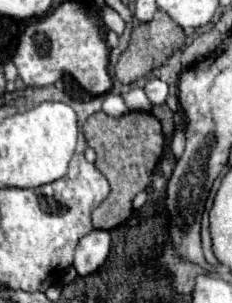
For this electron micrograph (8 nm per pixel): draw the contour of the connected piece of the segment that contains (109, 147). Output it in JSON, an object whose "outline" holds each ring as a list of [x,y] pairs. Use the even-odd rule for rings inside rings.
{"outline":[[[132,110],[122,118],[110,118],[104,112],[96,112],[86,120],[82,130],[86,144],[98,154],[98,170],[110,182],[110,194],[100,208],[92,212],[92,224],[96,228],[114,228],[132,214],[134,196],[148,186],[164,148],[164,134],[160,122],[150,112],[146,114],[142,110]]]}

